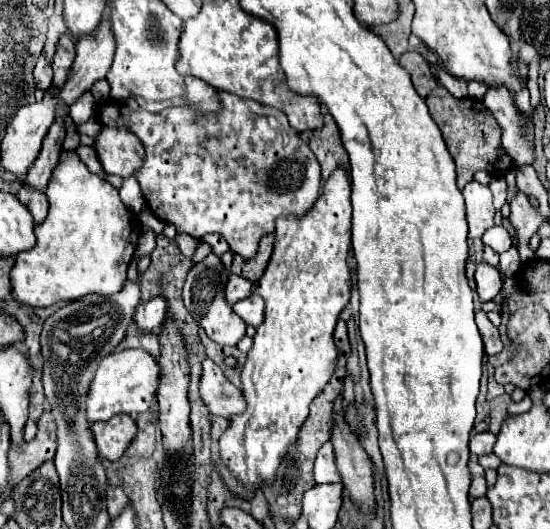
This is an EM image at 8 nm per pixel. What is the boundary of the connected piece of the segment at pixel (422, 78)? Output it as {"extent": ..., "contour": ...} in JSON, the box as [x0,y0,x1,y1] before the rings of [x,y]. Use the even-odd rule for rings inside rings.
{"extent":[399,50,513,188],"contour":[[[407,50],[401,58],[399,64],[411,74],[413,86],[417,90],[417,94],[425,100],[433,120],[437,122],[437,126],[443,132],[445,144],[449,148],[449,154],[455,160],[457,166],[457,186],[463,188],[467,182],[473,180],[473,174],[477,170],[485,170],[491,176],[503,176],[513,160],[509,158],[509,154],[501,148],[501,126],[495,120],[495,116],[485,108],[485,104],[481,100],[473,100],[473,98],[453,98],[431,74],[427,60],[415,52],[415,50]]]}

